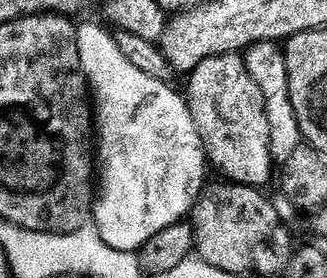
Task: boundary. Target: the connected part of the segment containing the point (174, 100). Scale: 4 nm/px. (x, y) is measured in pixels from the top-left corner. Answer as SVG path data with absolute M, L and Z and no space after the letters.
M87 22L77 30L81 68L97 111L98 190L94 199L93 224L109 248L137 252L153 236L157 236L161 228L169 228L169 224L177 224L190 215L192 206L205 189L203 177L209 171L209 163L186 97L166 86L161 79L146 74L141 67L134 66L127 59L126 52L115 43L116 35L106 25L103 26Z

